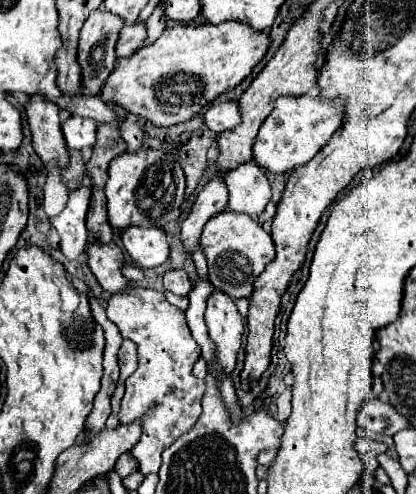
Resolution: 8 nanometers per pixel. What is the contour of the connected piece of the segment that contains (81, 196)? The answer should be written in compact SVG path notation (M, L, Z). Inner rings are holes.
M82 184L80 190L72 190L66 208L60 216L52 218L52 226L60 232L60 250L68 260L78 258L86 250L86 214L92 200L92 184Z

